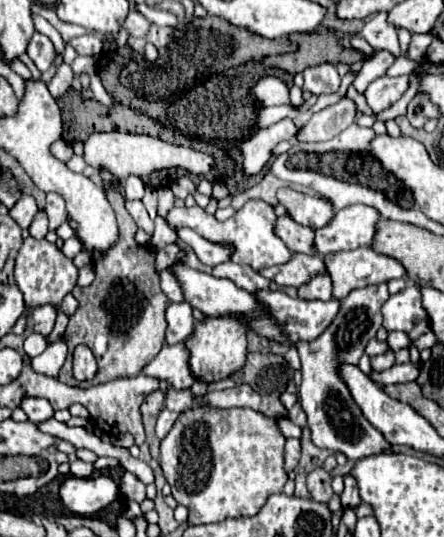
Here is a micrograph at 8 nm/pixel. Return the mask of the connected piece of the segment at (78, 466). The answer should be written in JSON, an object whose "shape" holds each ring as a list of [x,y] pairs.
{"shape":[[[75,459],[71,463],[71,475],[75,475],[75,477],[91,477],[93,475],[93,465],[83,463],[81,459]]]}

